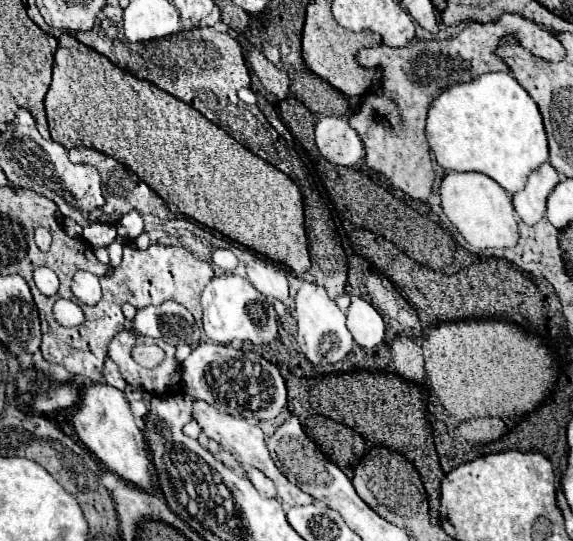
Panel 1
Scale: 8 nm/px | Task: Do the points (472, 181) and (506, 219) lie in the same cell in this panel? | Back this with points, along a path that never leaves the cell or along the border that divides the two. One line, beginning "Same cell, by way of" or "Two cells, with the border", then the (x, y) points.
Same cell, by way of (483, 205)

